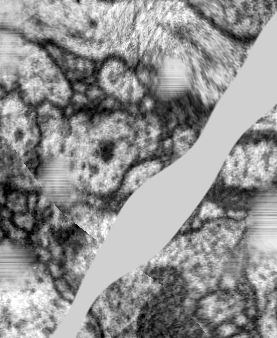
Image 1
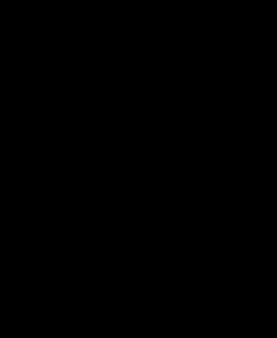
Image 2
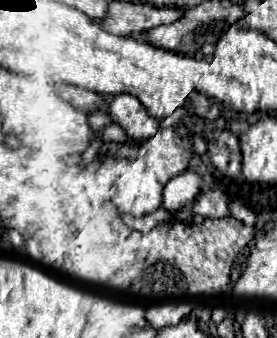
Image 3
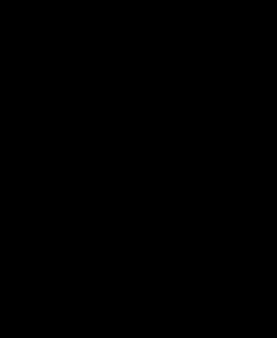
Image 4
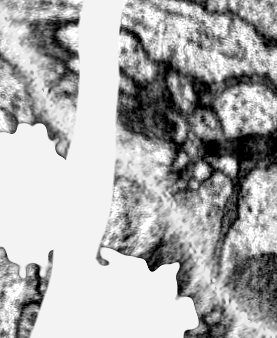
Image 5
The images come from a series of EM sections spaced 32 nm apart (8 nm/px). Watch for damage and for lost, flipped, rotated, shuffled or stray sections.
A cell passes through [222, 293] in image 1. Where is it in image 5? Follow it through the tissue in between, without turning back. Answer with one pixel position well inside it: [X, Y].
[205, 302]

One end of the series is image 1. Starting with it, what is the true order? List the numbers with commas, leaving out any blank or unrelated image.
1, 3, 5

